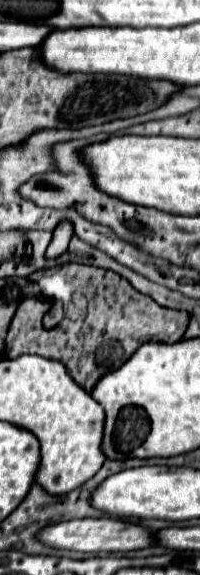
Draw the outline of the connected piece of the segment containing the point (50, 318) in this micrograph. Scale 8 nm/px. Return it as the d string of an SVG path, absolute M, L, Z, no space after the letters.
M53 302L51 308L43 316L43 326L45 328L53 328L55 324L59 324L61 318L63 318L63 306L59 302Z

